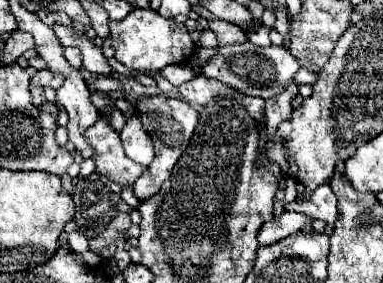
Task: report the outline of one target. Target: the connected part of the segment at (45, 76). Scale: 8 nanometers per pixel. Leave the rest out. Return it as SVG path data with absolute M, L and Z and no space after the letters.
M49 69L38 71L31 79L33 86L47 87L58 89L63 84L63 77L55 77L55 73L51 73Z

